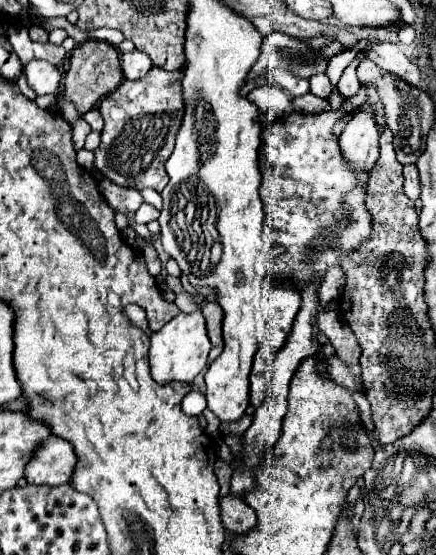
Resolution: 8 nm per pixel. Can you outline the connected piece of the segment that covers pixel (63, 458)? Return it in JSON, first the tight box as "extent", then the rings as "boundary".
{"extent":[26,436,76,486],"boundary":[[[52,436],[36,450],[34,458],[26,466],[26,480],[36,486],[68,484],[74,476],[76,462],[74,448],[66,440]]]}

